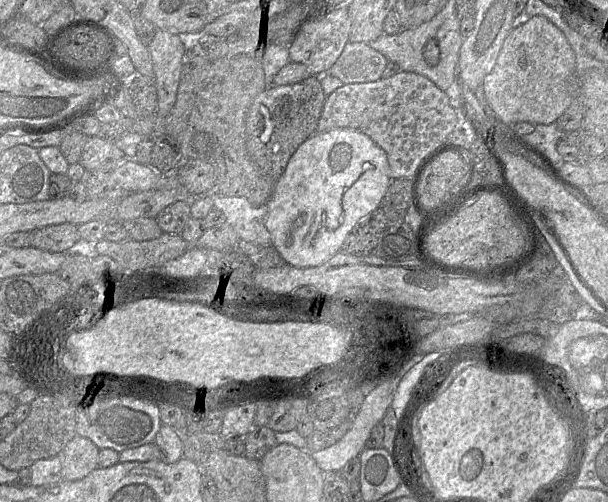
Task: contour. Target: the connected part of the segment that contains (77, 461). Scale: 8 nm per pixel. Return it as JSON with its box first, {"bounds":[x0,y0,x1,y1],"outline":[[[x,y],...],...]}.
{"bounds":[58,435,100,481],"outline":[[[76,435],[58,454],[61,461],[61,478],[77,481],[98,467],[100,449],[88,438]]]}

